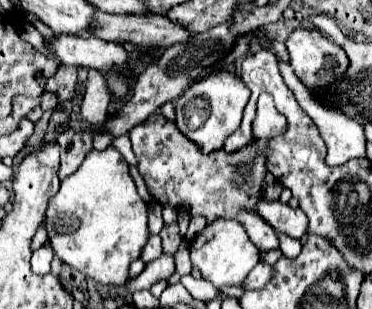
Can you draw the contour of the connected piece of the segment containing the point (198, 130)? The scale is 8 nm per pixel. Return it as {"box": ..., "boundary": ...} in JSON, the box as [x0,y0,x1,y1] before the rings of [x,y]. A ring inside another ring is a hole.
{"box":[176,71,250,151],"boundary":[[[214,71],[202,79],[198,79],[194,85],[190,85],[184,95],[176,103],[176,127],[182,135],[186,135],[190,141],[194,141],[202,151],[214,151],[222,149],[222,143],[228,135],[232,135],[240,121],[242,111],[248,103],[250,89],[242,83],[242,79],[228,71]]]}

